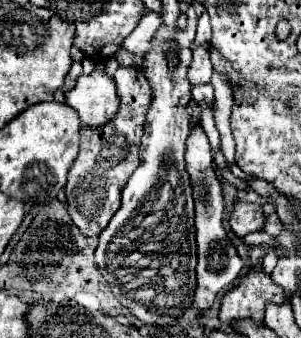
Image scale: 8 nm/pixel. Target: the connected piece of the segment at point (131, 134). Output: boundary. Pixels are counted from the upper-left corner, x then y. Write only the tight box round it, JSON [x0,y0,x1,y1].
[64,67,152,237]

